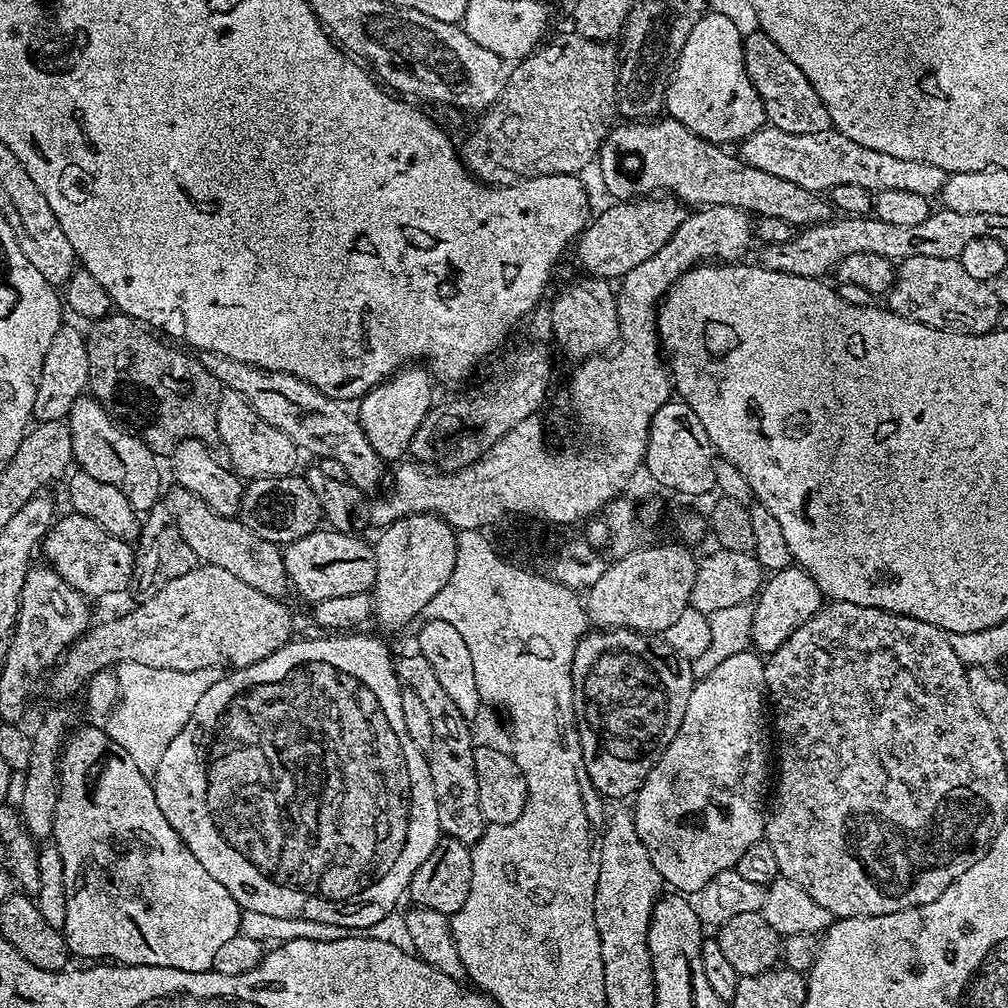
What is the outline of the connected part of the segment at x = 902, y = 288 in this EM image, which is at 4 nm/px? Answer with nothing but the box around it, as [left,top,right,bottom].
[886,256,1002,336]

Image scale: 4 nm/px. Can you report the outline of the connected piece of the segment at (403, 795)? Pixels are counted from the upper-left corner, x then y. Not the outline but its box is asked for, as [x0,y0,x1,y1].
[152,634,442,930]

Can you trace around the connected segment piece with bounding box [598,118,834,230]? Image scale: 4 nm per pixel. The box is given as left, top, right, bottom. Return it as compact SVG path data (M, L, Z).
M656 118L651 122L624 122L621 128L620 125L613 127L604 139L598 157L600 176L604 179L605 190L616 202L648 198L653 194L671 194L688 206L734 206L757 217L782 218L782 222L790 222L796 230L811 228L814 224L827 224L833 219L834 205L827 195L805 190L795 182L786 182L786 178L778 178L775 174L766 174L766 170L750 166L739 155L732 153L731 156L726 149L716 144L719 143L694 134L682 126L682 122L671 118Z

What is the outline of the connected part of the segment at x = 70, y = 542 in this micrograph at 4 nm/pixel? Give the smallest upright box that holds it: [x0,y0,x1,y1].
[42,511,136,598]

